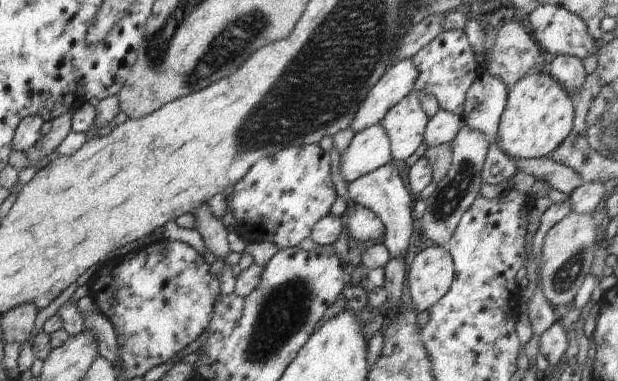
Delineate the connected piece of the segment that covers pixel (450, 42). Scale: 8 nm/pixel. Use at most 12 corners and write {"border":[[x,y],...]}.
{"border":[[461,30],[437,34],[410,58],[413,91],[462,116],[486,72]]}

